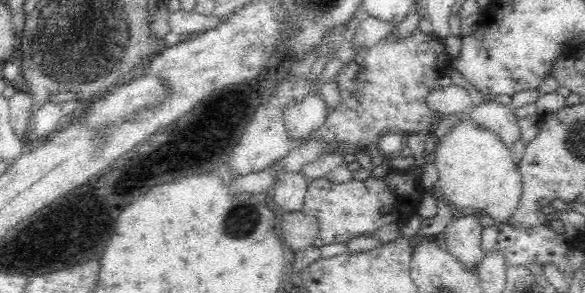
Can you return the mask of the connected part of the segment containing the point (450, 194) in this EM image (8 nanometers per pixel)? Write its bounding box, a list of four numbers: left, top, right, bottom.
[431,119,522,225]

